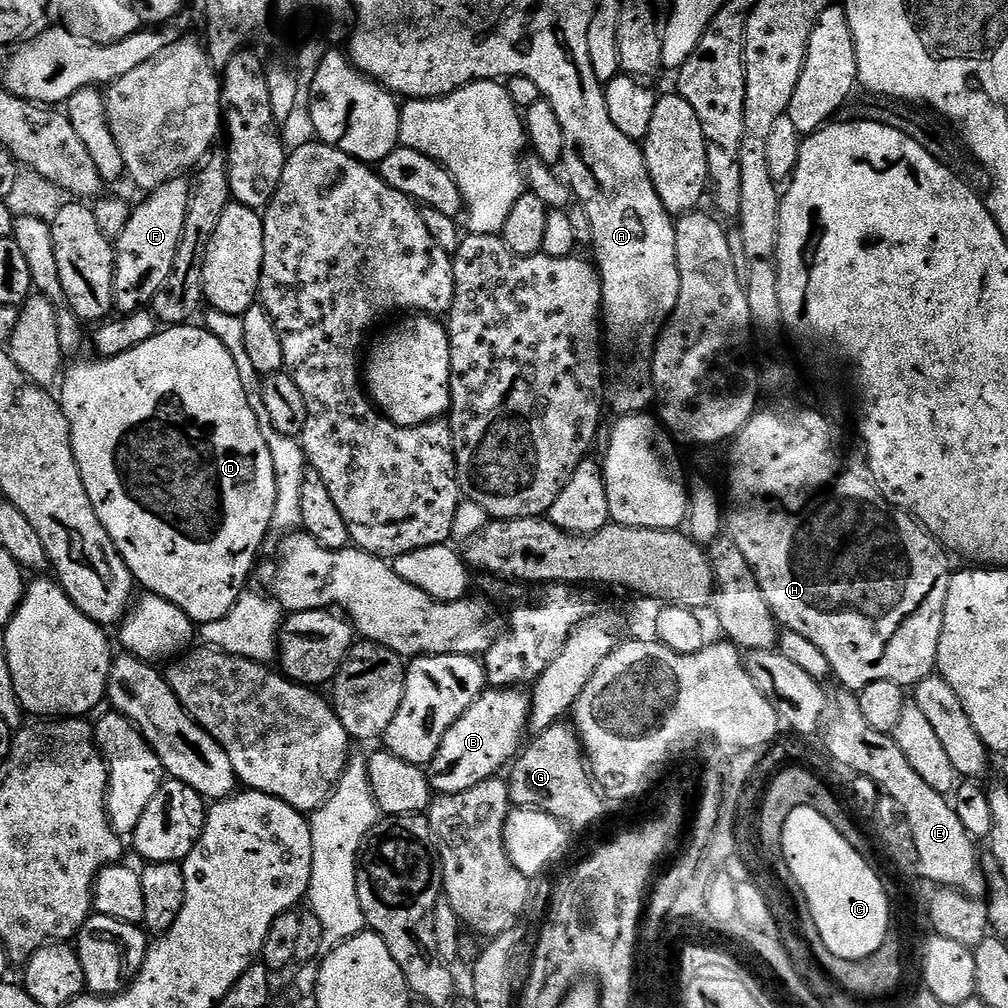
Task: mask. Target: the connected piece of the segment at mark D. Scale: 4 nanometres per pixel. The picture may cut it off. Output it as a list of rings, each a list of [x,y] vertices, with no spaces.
[[[189,322],[165,327],[157,331],[154,338],[142,342],[142,346],[126,350],[126,354],[78,361],[72,369],[69,367],[63,373],[58,399],[60,409],[70,422],[74,458],[78,462],[86,494],[90,494],[94,514],[98,514],[98,522],[106,526],[106,534],[110,534],[118,554],[122,554],[126,566],[132,571],[133,581],[139,587],[141,584],[151,595],[166,598],[166,602],[174,602],[174,606],[178,606],[182,614],[190,617],[193,624],[203,626],[218,622],[218,618],[226,615],[249,587],[248,579],[260,556],[260,547],[268,532],[273,531],[272,519],[278,486],[274,474],[274,458],[270,458],[270,446],[266,446],[266,438],[262,438],[258,418],[254,418],[254,410],[246,398],[242,378],[238,378],[238,366],[234,366],[230,350],[226,350],[226,346],[222,346],[220,339],[209,332],[207,327],[195,328],[194,325],[195,323]]]

